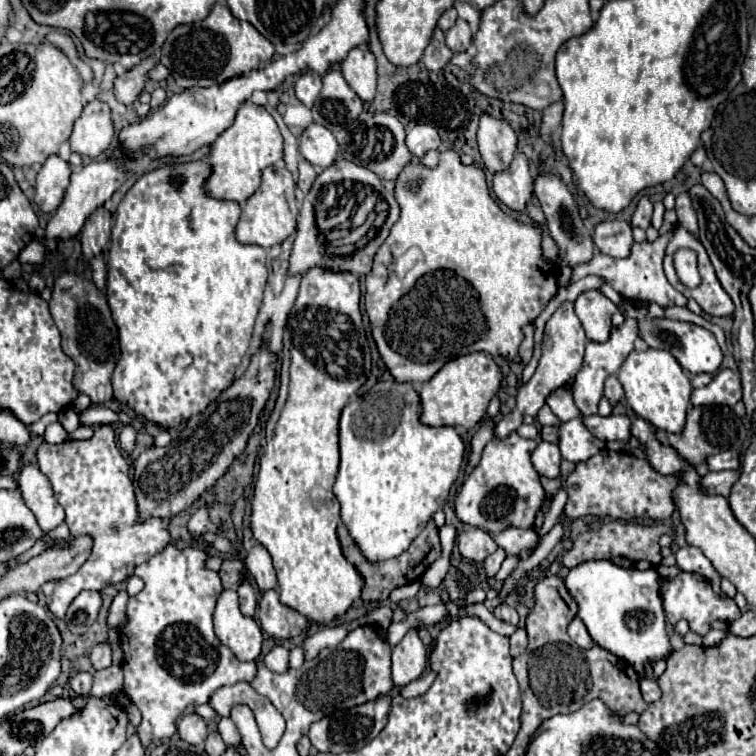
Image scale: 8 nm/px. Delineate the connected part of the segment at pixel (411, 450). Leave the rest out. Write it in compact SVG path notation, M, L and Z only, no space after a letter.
M377 383L341 415L339 449L341 465L333 487L341 503L341 519L369 563L381 563L407 551L411 541L425 529L431 515L439 511L461 471L465 445L453 427L427 427L419 421L419 395L411 383Z

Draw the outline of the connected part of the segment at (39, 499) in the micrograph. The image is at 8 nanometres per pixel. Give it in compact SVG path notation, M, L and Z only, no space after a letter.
M25 463L19 473L19 489L27 507L35 513L37 523L43 531L53 531L57 525L63 523L65 513L63 507L57 503L49 479L41 473L37 463Z

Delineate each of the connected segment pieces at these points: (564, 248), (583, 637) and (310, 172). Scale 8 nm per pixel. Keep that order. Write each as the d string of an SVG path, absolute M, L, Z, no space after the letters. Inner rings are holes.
M543 173L543 175L539 175L535 179L535 195L537 195L539 203L541 203L543 213L545 213L549 235L557 243L561 267L565 267L565 263L569 263L569 267L577 267L581 263L589 263L589 259L593 259L593 255L597 253L593 237L591 237L593 229L583 223L583 219L579 215L579 207L577 207L573 195L569 193L569 189L561 183L561 179L557 175Z
M575 617L571 623L569 623L569 637L581 647L581 649L589 649L593 647L593 639L589 637L583 621L579 617Z
M301 161L301 163L299 163L299 181L297 181L297 187L299 187L303 193L307 193L307 191L311 189L315 177L317 177L315 167L313 167L309 161Z

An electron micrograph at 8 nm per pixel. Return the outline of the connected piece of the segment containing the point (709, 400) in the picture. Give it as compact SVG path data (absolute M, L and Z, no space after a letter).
M721 369L709 385L701 389L693 389L691 403L693 405L729 405L741 399L741 377L731 369Z

